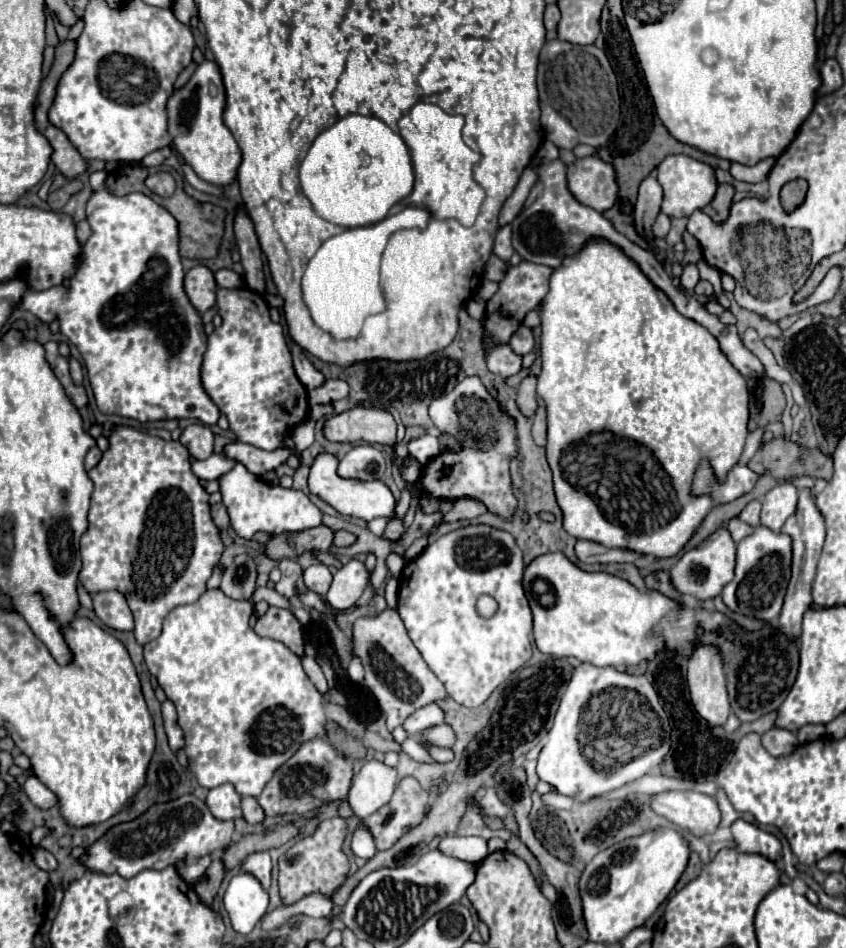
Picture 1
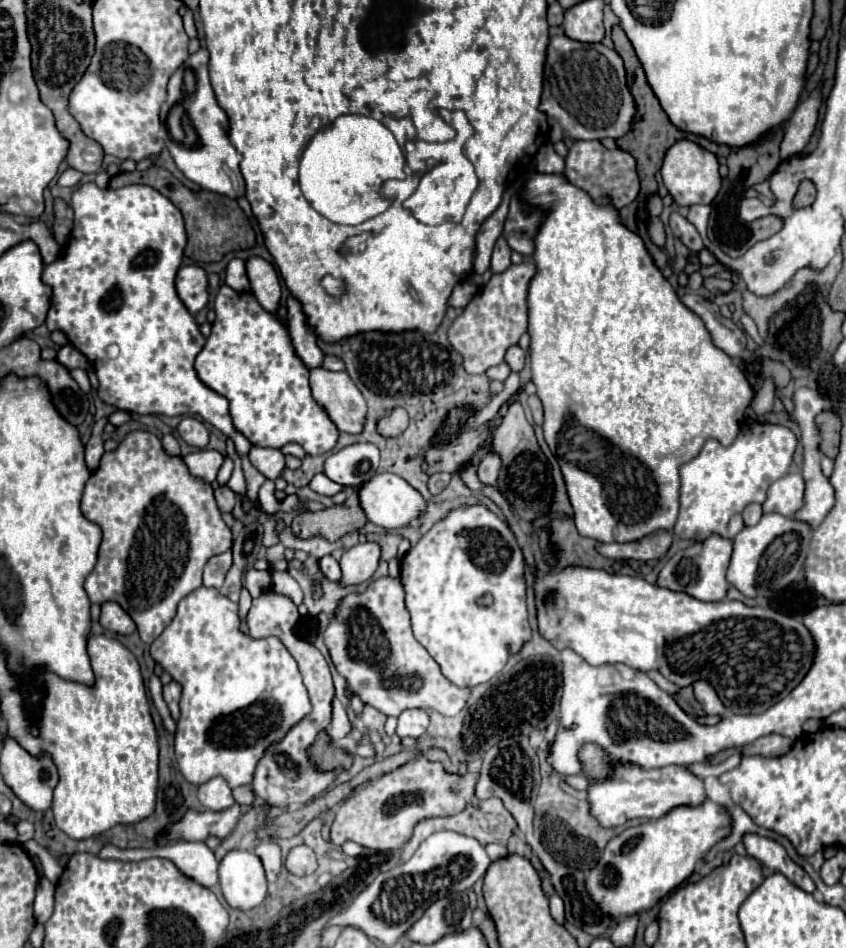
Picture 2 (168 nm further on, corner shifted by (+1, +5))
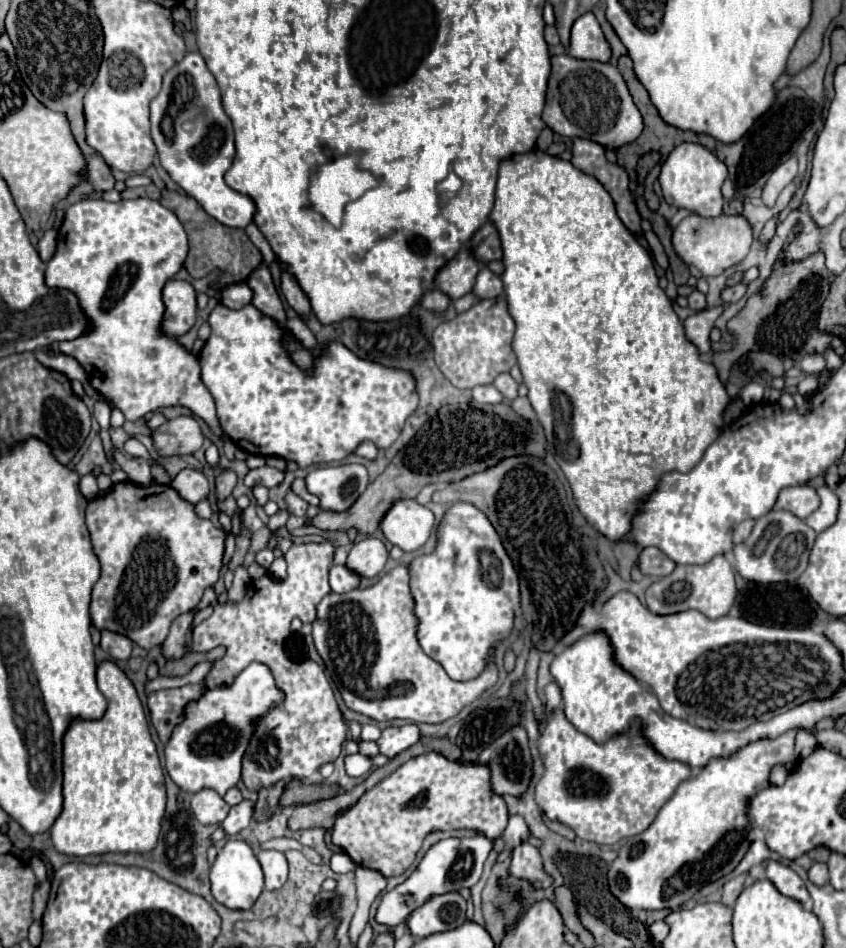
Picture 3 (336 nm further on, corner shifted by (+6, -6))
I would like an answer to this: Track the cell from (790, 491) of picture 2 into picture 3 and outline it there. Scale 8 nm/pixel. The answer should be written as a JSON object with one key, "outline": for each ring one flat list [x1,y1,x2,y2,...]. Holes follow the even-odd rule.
{"outline":[[789,486,781,490,775,502,775,510,789,510,797,518,807,518,819,506,819,496,811,486]]}

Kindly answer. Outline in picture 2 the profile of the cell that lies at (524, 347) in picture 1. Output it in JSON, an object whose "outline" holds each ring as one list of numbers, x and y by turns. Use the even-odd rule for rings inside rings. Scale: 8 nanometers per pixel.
{"outline":[[518,345,510,347,510,351,506,351,506,363,508,363,508,367,510,367,512,371,516,371,516,373,522,371,524,359,526,359,526,353,524,353]]}

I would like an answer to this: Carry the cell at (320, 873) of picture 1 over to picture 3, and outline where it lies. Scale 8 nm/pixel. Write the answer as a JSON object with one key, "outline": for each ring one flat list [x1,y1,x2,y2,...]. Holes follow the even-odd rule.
{"outline":[[427,752,423,756,411,758,391,776,381,780,373,790,367,790,355,806,341,814,333,824,333,844,347,850,355,864,373,868,385,878,403,874,415,860,417,850,421,848,423,838,435,830,477,830,487,838,495,840,503,834,507,826,507,808,501,796,491,792,489,768,479,764,461,764,451,762,439,752]]}

